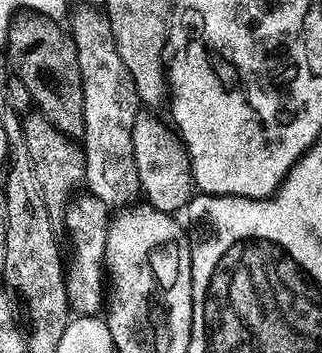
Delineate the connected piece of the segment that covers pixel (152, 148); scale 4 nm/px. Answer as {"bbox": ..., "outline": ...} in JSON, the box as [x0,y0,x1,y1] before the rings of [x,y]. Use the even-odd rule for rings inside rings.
{"bbox":[134,110,194,214],"outline":[[[142,110],[134,122],[134,162],[140,179],[140,192],[147,203],[163,212],[180,214],[188,207],[194,195],[192,183],[192,163],[188,157],[188,147],[181,140],[179,132],[167,119],[159,120],[155,111]]]}

